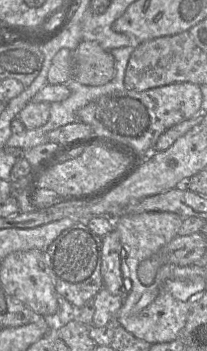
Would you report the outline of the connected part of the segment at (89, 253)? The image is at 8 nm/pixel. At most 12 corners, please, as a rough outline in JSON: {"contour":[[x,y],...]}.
{"contour":[[82,222],[47,249],[56,292],[81,309],[103,288],[102,238]]}

